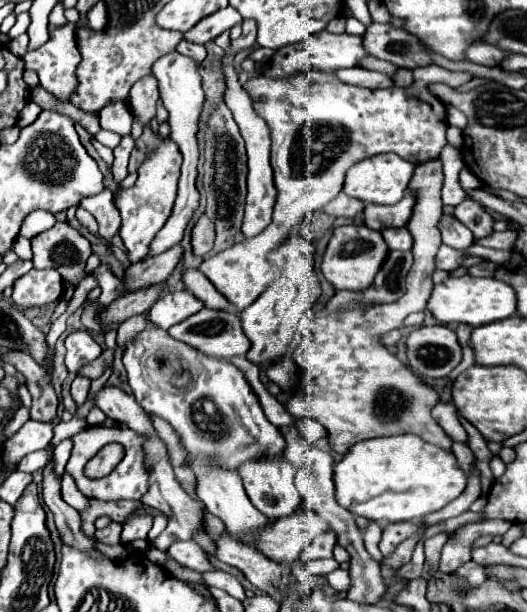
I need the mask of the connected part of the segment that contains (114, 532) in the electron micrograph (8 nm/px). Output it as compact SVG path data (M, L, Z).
M111 522L107 528L103 528L101 532L97 532L95 536L99 540L103 540L105 544L119 544L119 538L121 538L121 526L117 522Z

